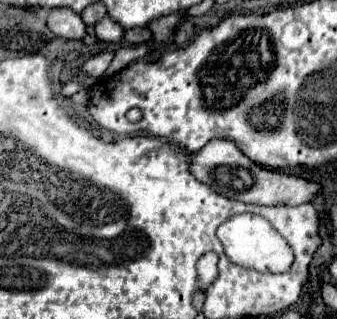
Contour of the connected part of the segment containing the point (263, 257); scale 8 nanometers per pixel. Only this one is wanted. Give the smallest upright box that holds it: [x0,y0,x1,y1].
[218,214,294,273]

